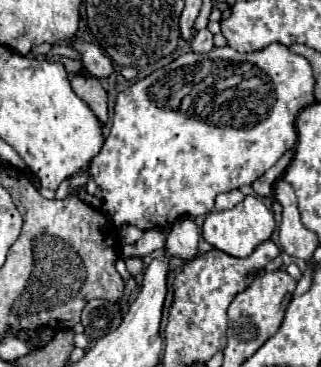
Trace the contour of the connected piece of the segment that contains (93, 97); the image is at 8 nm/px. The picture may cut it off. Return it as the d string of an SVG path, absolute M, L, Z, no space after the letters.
M76 75L72 79L72 89L74 93L88 103L88 107L94 111L100 123L108 121L108 103L106 103L106 91L100 85L100 81L92 75Z

